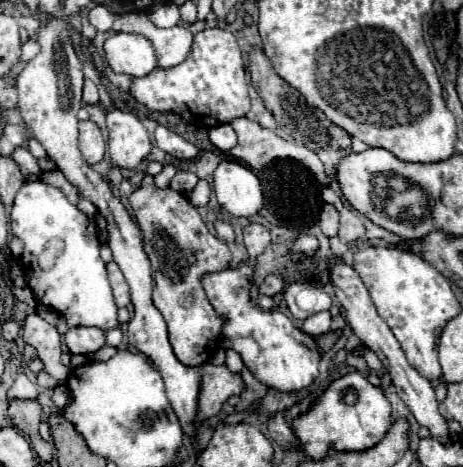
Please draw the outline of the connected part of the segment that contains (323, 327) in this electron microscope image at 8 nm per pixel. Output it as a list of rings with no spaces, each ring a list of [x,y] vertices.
[[[317,312],[317,314],[309,316],[309,318],[303,322],[301,330],[303,330],[305,334],[309,334],[309,336],[315,338],[315,336],[321,336],[321,334],[329,332],[329,324],[331,324],[331,314],[329,314],[329,312]]]

